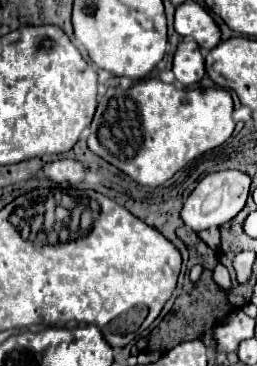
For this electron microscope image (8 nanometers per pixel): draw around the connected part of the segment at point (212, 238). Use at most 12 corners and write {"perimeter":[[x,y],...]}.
{"perimeter":[[206,228],[198,234],[212,250],[220,246],[218,228]]}

